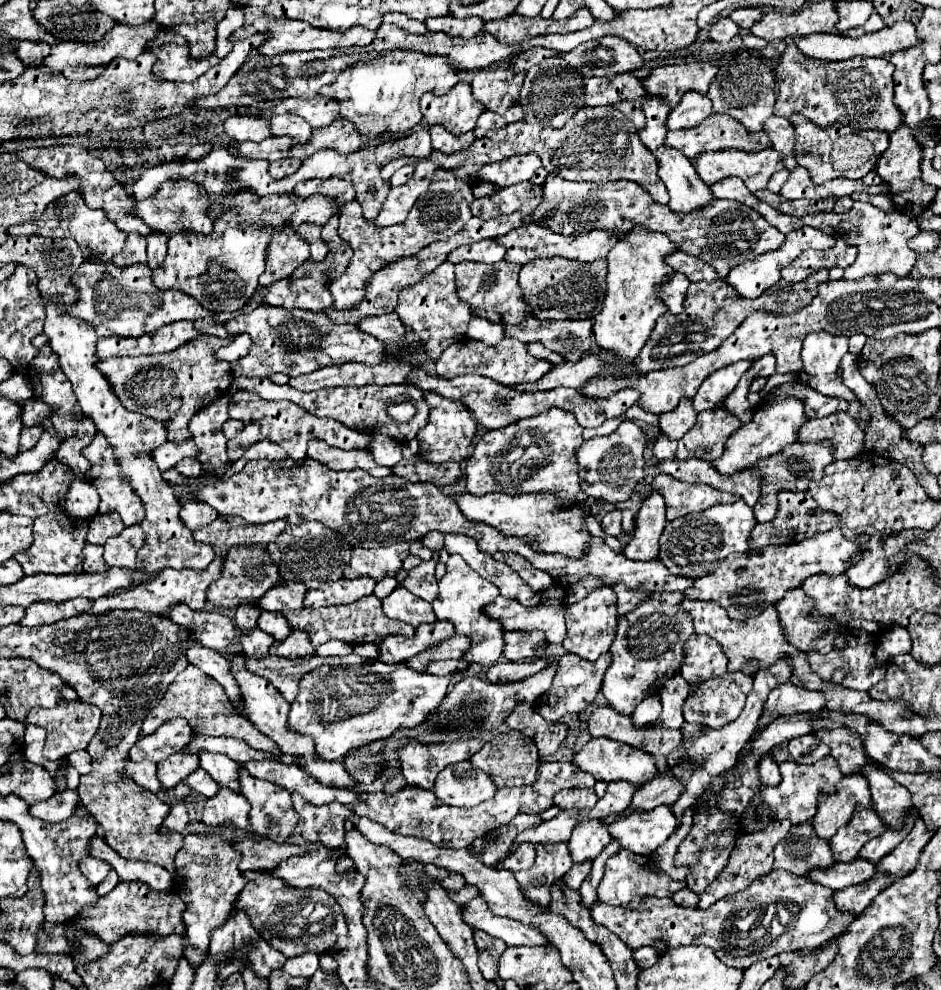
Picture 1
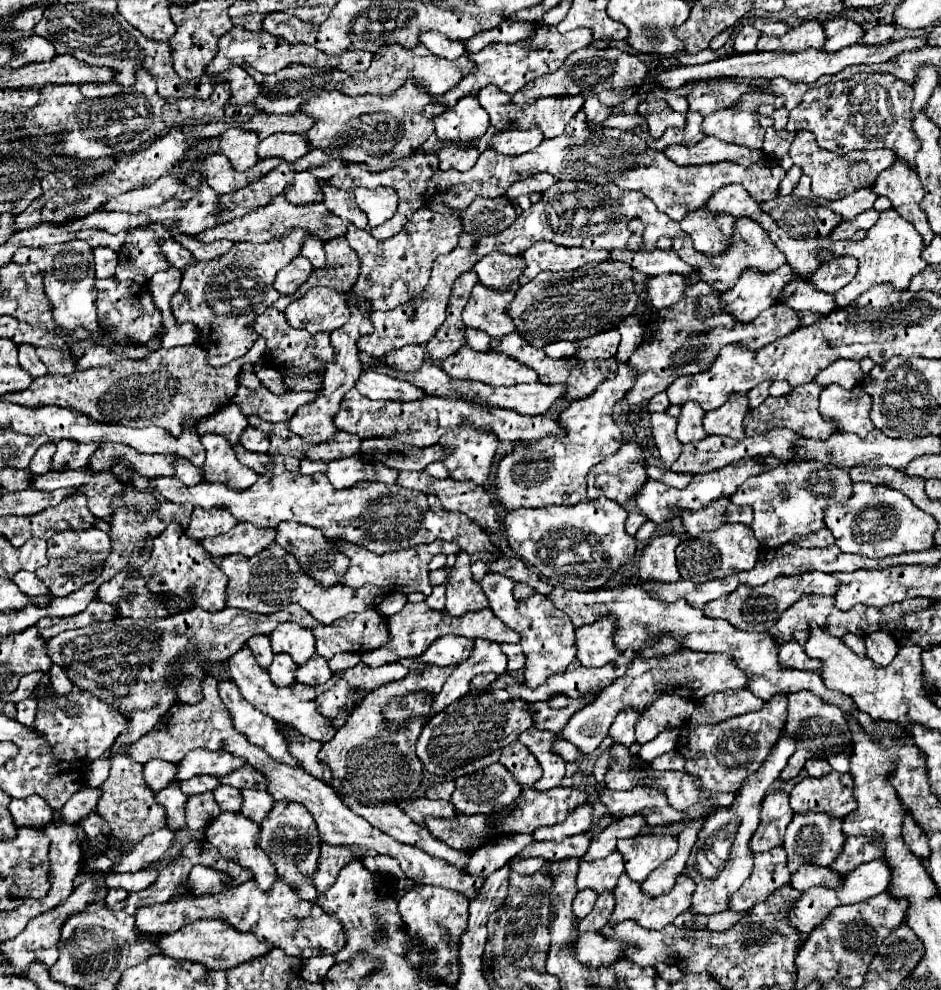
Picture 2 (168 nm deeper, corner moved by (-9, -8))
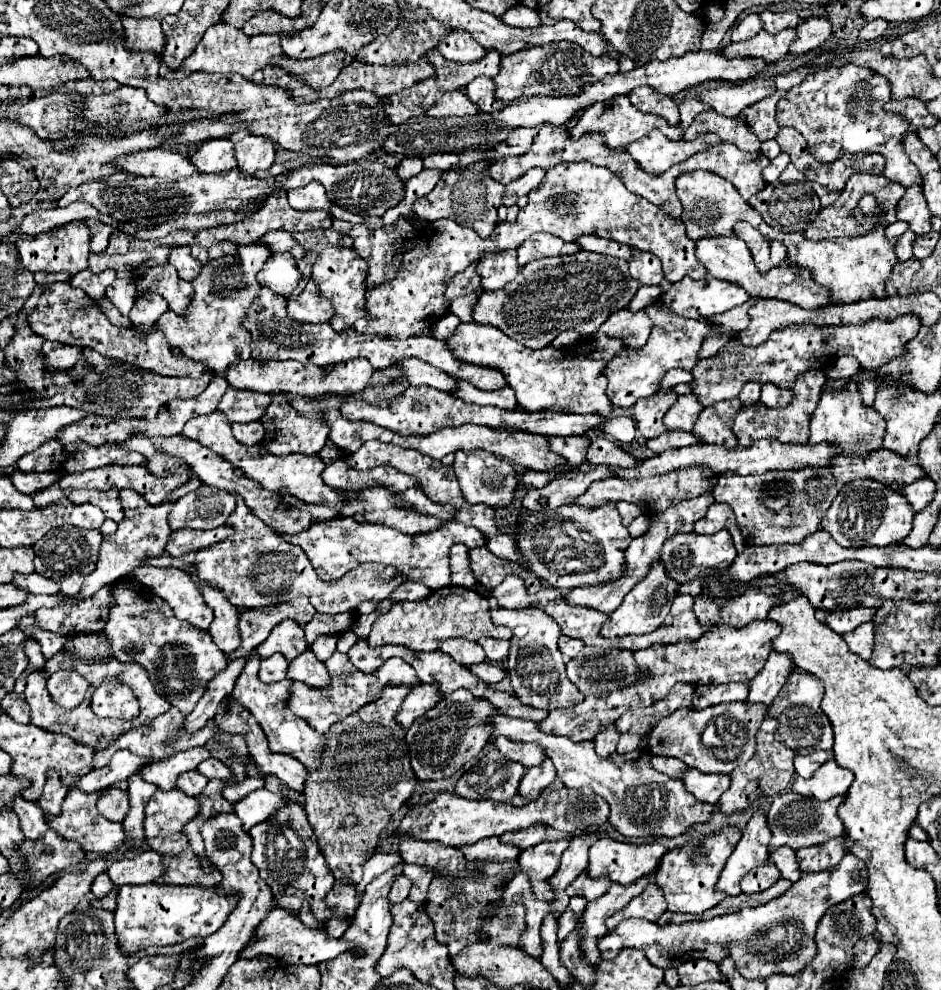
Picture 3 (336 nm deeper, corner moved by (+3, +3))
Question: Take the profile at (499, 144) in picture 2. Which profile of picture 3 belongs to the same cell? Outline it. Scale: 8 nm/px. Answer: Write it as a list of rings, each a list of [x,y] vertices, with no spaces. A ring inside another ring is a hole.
[[[516,128],[510,132],[510,136],[500,142],[500,146],[496,146],[496,152],[500,156],[520,156],[526,154],[532,146],[534,136],[538,134],[536,128]]]

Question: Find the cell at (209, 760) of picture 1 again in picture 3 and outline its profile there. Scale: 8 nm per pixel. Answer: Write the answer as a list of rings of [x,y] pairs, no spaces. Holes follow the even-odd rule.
[[[262,788],[248,794],[242,802],[236,802],[236,816],[242,820],[242,830],[248,832],[252,826],[268,822],[268,818],[272,818],[272,814],[280,810],[280,806],[284,806],[284,798]]]

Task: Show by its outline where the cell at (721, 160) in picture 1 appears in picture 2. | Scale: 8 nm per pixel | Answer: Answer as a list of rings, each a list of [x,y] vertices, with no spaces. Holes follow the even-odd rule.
[[[580,111],[566,125],[564,133],[554,139],[544,139],[540,147],[532,153],[522,153],[520,157],[504,157],[494,149],[484,149],[476,165],[464,173],[456,169],[436,171],[428,179],[426,203],[446,205],[454,209],[466,209],[476,197],[500,197],[506,193],[512,181],[518,181],[526,175],[548,171],[562,181],[588,181],[594,185],[616,185],[620,189],[632,189],[644,193],[654,205],[664,211],[670,219],[680,221],[688,211],[702,207],[712,193],[730,183],[740,183],[758,203],[778,197],[778,185],[786,171],[776,161],[764,161],[764,165],[742,167],[730,161],[720,161],[716,165],[686,165],[680,167],[668,161],[662,151],[648,149],[648,143],[642,137],[636,137],[626,129],[592,129],[586,121],[586,115]]]

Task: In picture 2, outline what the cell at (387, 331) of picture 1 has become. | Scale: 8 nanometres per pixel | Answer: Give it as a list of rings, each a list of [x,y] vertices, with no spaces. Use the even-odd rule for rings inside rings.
[[[406,345],[404,349],[392,349],[392,353],[384,355],[384,361],[388,365],[394,365],[398,369],[408,369],[414,371],[418,369],[426,359],[424,347],[422,345]]]

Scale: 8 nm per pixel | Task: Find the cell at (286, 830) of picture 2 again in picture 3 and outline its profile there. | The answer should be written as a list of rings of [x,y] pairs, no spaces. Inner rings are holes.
[[[286,802],[286,806],[272,820],[256,824],[254,828],[250,828],[248,834],[254,844],[252,862],[260,870],[262,880],[268,882],[268,886],[272,888],[276,906],[288,910],[294,916],[300,914],[302,900],[288,902],[286,888],[302,890],[306,894],[306,902],[308,902],[312,914],[316,914],[316,918],[320,918],[320,922],[326,924],[332,918],[332,910],[328,910],[328,906],[324,904],[324,898],[326,898],[328,890],[332,890],[336,880],[334,880],[332,872],[328,870],[324,856],[320,854],[316,834],[312,830],[312,826],[308,824],[304,808],[296,802]]]

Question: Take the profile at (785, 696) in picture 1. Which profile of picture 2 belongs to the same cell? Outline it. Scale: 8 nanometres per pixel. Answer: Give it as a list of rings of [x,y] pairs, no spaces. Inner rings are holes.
[[[782,729],[780,737],[776,739],[776,745],[772,745],[772,753],[764,759],[764,765],[760,765],[760,769],[752,773],[752,777],[748,777],[744,785],[740,785],[732,805],[728,805],[728,809],[716,809],[704,823],[684,869],[684,875],[688,875],[696,883],[696,891],[692,895],[692,907],[690,907],[694,913],[712,915],[712,913],[726,911],[730,895],[738,891],[742,883],[750,877],[752,863],[754,863],[750,837],[756,831],[760,821],[762,797],[768,793],[774,779],[778,779],[780,771],[784,769],[784,765],[788,763],[790,755],[796,749],[796,743],[798,739],[794,739],[794,735],[788,735]]]

